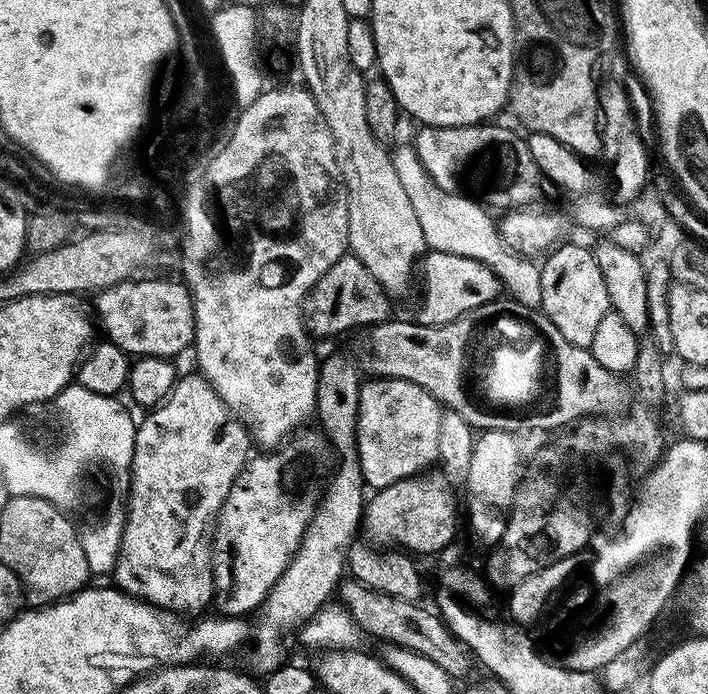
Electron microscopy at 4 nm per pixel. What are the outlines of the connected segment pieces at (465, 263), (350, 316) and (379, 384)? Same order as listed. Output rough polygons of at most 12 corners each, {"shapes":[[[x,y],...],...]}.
{"shapes":[[[425,251],[415,323],[453,324],[501,295],[490,266]],[[345,254],[302,315],[313,337],[383,324],[389,293]],[[392,377],[360,386],[358,451],[377,492],[439,459],[440,402]]]}

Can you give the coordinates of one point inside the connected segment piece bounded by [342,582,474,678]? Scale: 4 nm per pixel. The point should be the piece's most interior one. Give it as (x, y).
(401, 622)

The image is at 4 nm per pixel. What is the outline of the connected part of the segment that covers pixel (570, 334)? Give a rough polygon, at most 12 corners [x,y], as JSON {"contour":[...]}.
{"contour":[[580,244],[541,263],[539,311],[591,349],[610,311],[601,261]]}

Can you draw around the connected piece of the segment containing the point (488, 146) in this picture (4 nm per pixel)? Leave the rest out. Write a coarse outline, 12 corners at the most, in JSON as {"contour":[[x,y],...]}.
{"contour":[[417,127],[445,191],[528,206],[546,177],[515,127]]}

